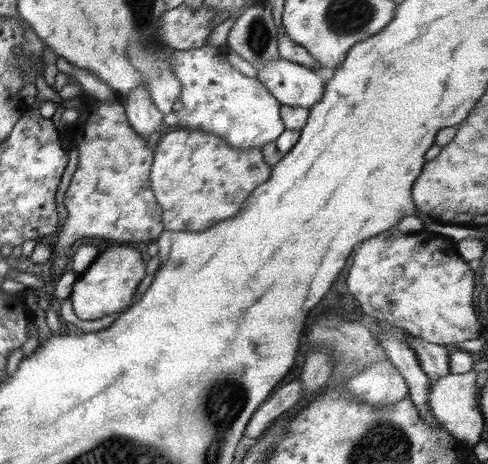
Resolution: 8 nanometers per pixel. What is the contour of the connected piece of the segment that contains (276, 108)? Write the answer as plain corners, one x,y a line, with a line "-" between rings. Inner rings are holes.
206,44
202,48
174,51
174,73
180,80
182,92
180,102
183,108
175,112
178,116
176,128
194,127
204,129
209,134
224,138
236,149
262,148
276,141
284,132
285,126
280,114
280,102
270,94
270,90
257,77
248,77
230,65
227,59
227,48

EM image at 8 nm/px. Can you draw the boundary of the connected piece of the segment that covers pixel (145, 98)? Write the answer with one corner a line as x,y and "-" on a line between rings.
146,86
132,88
123,103
128,122
140,139
147,141
152,134
163,129
164,115
150,100

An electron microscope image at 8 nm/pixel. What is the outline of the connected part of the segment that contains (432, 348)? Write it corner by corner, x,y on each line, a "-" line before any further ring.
413,337
411,340
411,348
418,356
421,368
430,378
430,381
440,381
450,373
450,352
444,345
433,344

